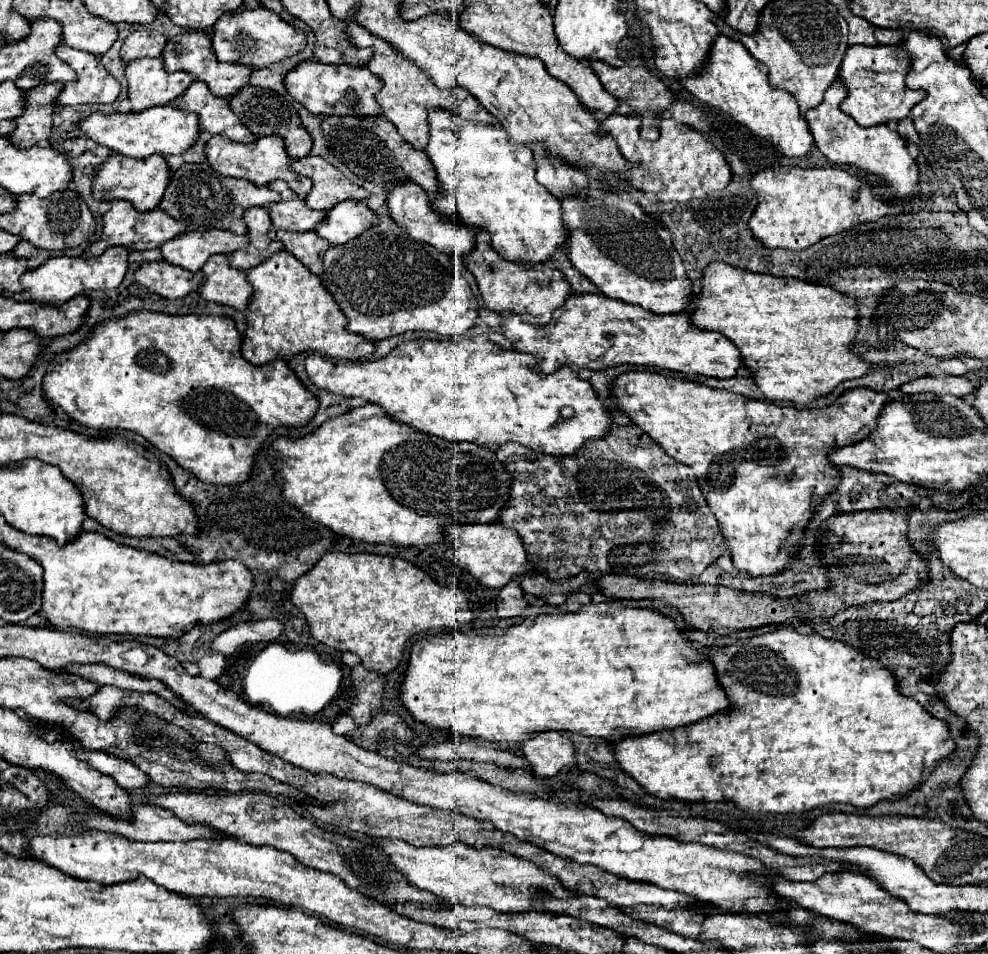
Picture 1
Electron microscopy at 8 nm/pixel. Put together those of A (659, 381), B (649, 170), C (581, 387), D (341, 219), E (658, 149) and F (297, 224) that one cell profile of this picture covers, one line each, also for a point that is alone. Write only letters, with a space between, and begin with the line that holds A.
A
B E
C
D
F

